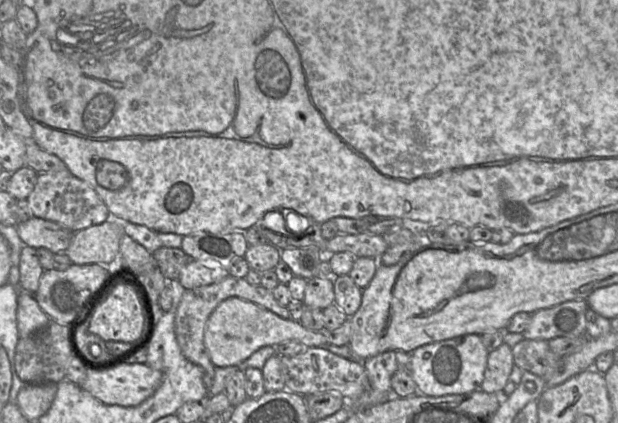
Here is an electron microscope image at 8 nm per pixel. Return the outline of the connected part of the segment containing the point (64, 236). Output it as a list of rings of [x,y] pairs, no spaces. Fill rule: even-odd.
[[[36,216],[19,222],[16,227],[24,245],[35,249],[44,247],[54,253],[65,252],[74,233],[58,222]]]

